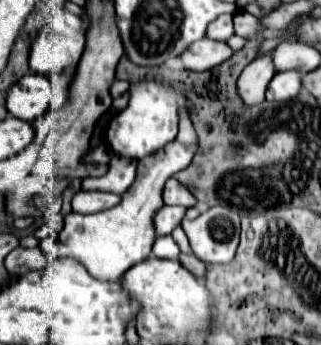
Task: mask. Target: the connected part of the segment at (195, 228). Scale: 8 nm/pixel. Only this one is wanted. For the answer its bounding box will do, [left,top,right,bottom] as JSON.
[183,206,239,264]

